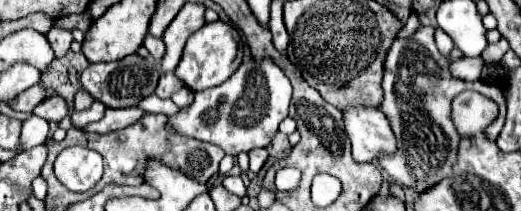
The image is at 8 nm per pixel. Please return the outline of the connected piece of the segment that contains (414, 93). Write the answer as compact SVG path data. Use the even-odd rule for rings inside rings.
M421 25L411 37L405 37L405 39L397 37L391 49L387 51L385 71L383 71L383 81L381 81L383 103L379 109L391 121L399 149L395 157L381 157L379 167L385 169L393 181L397 181L403 187L411 187L415 193L421 193L421 189L435 185L435 181L441 181L443 177L447 177L447 173L451 173L451 167L457 157L457 145L459 145L459 133L455 131L455 125L449 115L451 101L455 95L459 95L465 89L473 89L493 99L499 105L499 117L485 129L487 139L495 141L505 123L503 91L497 89L495 85L479 85L479 81L467 83L467 81L451 77L449 61L459 59L461 53L455 49L449 57L443 57L435 45L433 33L435 33L433 27ZM403 57L431 57L435 61L435 71L429 71L429 73L415 71L409 65L403 65Z

